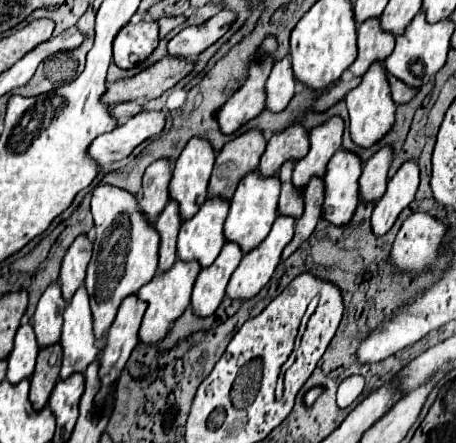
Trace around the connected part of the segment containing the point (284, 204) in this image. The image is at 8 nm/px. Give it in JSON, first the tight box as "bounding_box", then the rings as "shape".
{"bounding_box":[277,163,303,221],"shape":[[[285,163],[279,171],[281,195],[279,195],[277,213],[285,217],[293,217],[297,221],[303,211],[303,193],[295,191],[295,187],[291,185],[291,173],[293,173],[293,163]]]}

